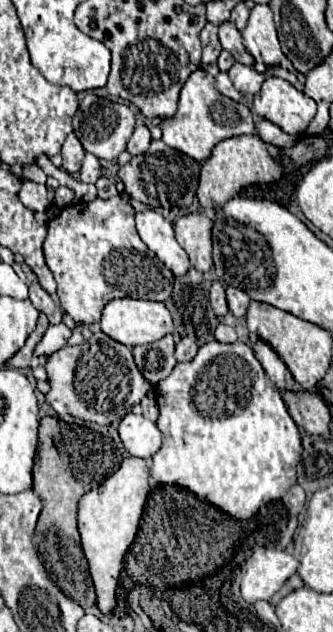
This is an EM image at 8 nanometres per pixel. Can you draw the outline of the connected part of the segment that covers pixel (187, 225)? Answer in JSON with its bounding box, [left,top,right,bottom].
[175,214,213,272]

